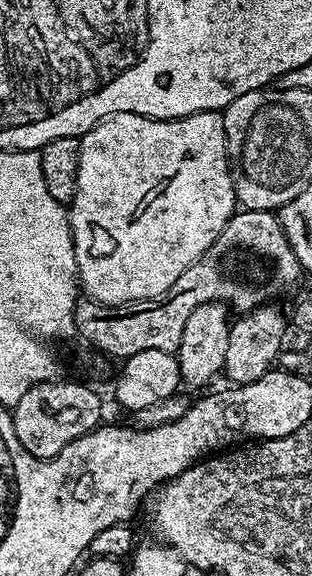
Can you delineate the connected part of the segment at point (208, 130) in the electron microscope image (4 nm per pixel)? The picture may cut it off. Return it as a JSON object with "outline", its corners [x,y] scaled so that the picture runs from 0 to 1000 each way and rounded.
{"outline":[[[362,194],[333,208],[314,208],[298,214],[295,220],[272,227],[256,238],[256,273],[250,274],[250,323],[244,335],[224,356],[224,380],[231,384],[231,411],[237,413],[237,441],[244,443],[244,477],[263,500],[272,500],[279,512],[292,519],[311,521],[317,528],[429,528],[442,521],[500,521],[513,514],[532,510],[532,503],[545,503],[545,497],[558,497],[558,490],[571,490],[571,483],[583,483],[583,476],[596,476],[596,469],[609,462],[622,462],[622,455],[635,455],[635,448],[647,448],[647,441],[660,434],[673,434],[673,427],[686,427],[686,420],[699,413],[699,406],[712,406],[712,399],[724,392],[724,385],[760,366],[756,352],[756,323],[744,318],[744,293],[731,274],[731,248],[718,238],[718,203],[705,194],[609,194],[603,200],[571,205],[567,208],[487,208],[468,198],[442,194]]]}

